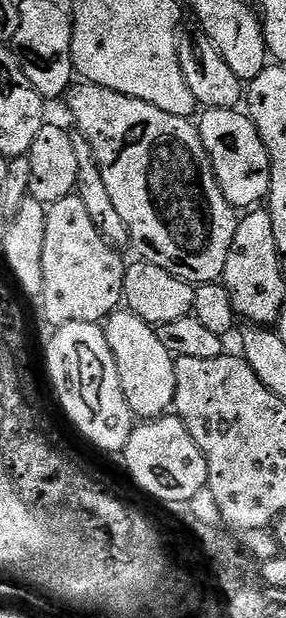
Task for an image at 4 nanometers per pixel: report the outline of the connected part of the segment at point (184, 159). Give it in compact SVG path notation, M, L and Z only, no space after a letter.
M77 83L68 90L68 97L69 109L73 112L74 119L77 120L76 132L82 133L91 143L97 166L101 168L103 183L107 186L107 195L111 195L111 203L115 203L115 211L119 211L119 216L123 218L123 223L129 232L130 242L134 246L137 244L137 249L141 252L138 254L143 255L144 260L151 261L153 264L171 271L171 275L175 275L180 281L189 282L194 287L220 282L225 276L225 264L227 263L227 255L231 251L231 243L235 239L239 213L238 210L227 203L227 199L219 187L213 164L201 142L200 128L188 117L167 115L167 111L159 111L159 107L155 107L151 103L143 103L139 99L128 97L119 91L111 91L107 87Z

